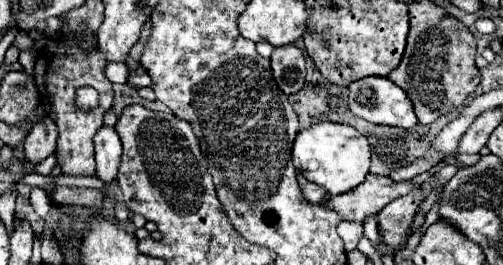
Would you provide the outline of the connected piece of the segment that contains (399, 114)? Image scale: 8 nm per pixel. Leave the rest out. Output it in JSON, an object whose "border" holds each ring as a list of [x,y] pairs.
{"border":[[[363,77],[349,85],[349,109],[377,125],[411,129],[417,123],[411,99],[387,77]]]}

